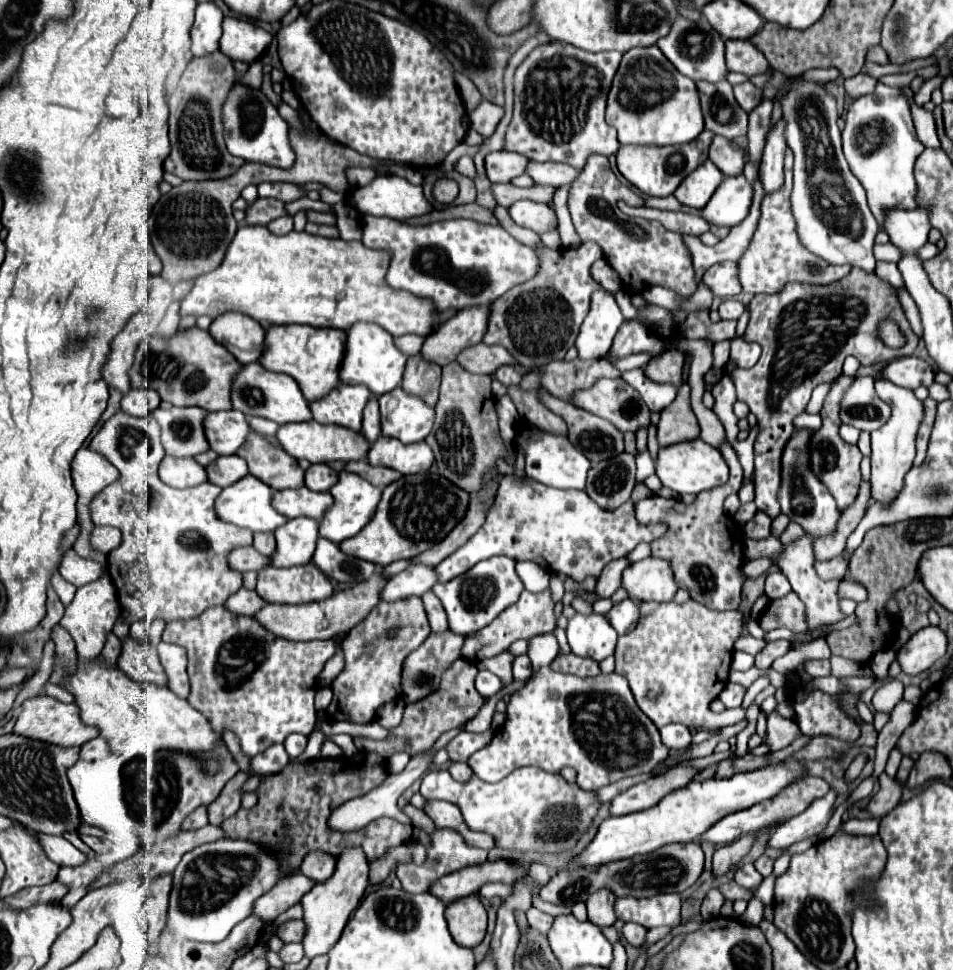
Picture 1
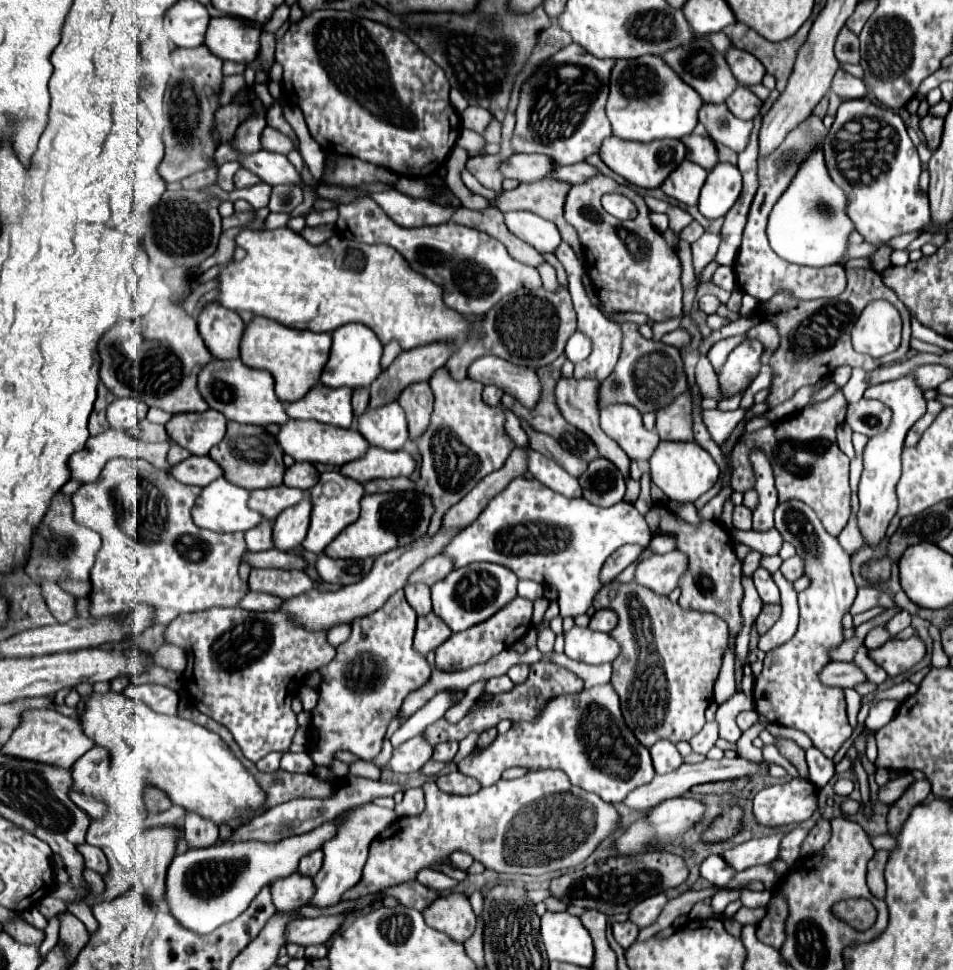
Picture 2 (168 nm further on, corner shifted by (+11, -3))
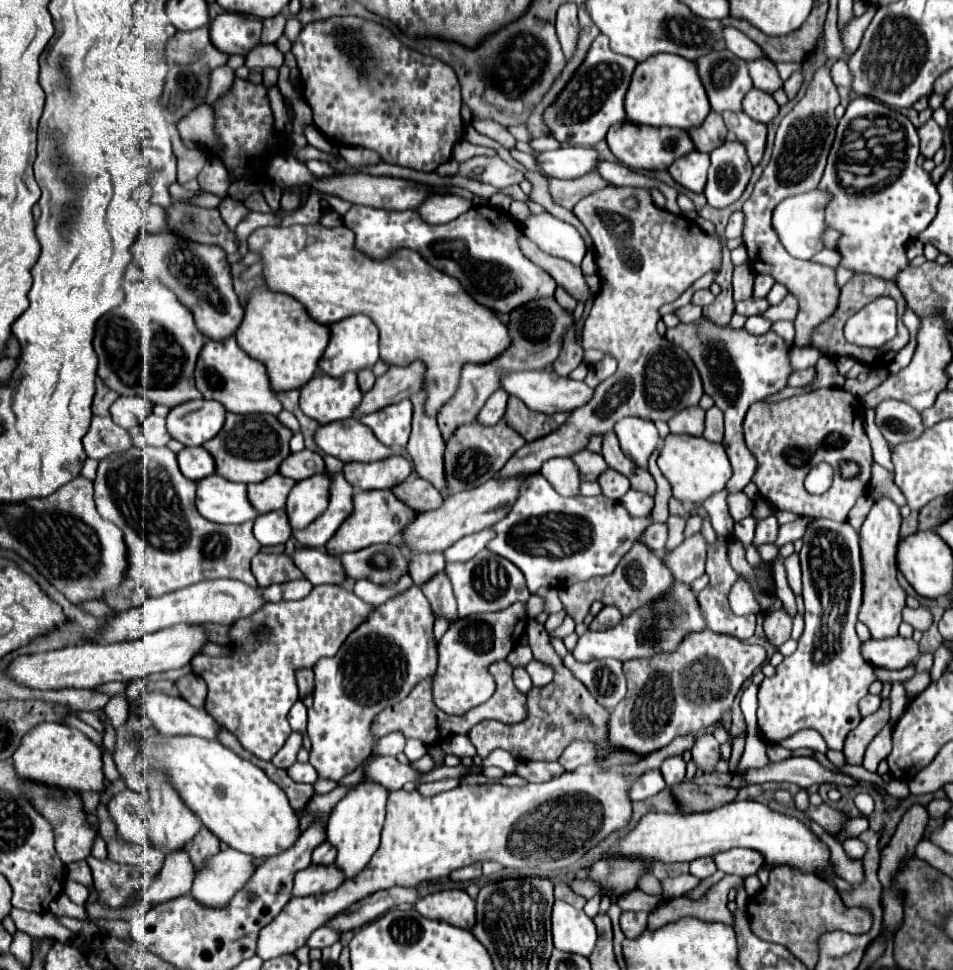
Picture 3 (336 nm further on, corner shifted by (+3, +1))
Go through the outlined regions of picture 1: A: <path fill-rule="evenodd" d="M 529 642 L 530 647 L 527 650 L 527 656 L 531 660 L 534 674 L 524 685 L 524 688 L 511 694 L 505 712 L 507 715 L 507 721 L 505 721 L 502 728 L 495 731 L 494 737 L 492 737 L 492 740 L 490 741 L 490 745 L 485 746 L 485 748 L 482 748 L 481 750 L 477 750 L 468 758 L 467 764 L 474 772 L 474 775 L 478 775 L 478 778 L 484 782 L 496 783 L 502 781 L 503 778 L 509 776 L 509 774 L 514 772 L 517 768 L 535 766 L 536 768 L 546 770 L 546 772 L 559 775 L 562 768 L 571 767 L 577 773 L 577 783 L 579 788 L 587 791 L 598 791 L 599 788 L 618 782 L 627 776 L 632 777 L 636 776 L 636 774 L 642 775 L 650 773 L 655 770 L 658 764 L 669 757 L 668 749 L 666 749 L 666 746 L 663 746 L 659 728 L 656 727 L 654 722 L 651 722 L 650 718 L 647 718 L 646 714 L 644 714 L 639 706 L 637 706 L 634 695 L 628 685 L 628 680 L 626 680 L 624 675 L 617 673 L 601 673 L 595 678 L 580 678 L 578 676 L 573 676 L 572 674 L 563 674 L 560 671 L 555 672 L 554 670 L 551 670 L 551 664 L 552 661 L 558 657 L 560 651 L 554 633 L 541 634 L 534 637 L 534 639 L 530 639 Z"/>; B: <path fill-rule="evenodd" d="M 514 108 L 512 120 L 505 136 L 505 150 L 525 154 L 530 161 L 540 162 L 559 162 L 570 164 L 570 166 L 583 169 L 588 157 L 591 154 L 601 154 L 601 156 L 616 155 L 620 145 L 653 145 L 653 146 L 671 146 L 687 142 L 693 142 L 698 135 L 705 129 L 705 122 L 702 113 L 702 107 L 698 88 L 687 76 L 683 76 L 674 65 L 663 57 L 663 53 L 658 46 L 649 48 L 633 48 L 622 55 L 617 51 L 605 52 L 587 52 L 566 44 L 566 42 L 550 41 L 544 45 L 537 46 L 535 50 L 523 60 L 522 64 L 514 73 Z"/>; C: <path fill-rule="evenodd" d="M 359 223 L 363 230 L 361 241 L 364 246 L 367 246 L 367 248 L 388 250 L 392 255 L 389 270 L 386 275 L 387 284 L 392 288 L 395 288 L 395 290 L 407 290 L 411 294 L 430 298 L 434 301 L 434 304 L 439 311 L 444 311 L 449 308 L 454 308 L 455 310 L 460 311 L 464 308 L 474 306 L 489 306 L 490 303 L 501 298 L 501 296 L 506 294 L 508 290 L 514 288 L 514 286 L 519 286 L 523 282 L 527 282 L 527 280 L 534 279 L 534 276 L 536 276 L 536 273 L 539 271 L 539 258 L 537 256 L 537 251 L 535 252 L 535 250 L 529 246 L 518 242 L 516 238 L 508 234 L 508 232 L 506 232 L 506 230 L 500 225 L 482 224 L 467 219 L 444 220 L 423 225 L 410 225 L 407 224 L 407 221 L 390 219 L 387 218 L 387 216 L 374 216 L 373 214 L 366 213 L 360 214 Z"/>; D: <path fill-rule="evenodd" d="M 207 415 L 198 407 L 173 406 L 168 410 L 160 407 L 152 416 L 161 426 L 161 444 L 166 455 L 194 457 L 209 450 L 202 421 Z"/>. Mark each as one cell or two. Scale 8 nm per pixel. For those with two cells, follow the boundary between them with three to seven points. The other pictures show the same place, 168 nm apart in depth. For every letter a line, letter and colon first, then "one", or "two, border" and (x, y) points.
A: one
B: two, border (623, 55), (613, 75), (604, 111), (604, 118), (615, 129), (620, 144)
C: one
D: one

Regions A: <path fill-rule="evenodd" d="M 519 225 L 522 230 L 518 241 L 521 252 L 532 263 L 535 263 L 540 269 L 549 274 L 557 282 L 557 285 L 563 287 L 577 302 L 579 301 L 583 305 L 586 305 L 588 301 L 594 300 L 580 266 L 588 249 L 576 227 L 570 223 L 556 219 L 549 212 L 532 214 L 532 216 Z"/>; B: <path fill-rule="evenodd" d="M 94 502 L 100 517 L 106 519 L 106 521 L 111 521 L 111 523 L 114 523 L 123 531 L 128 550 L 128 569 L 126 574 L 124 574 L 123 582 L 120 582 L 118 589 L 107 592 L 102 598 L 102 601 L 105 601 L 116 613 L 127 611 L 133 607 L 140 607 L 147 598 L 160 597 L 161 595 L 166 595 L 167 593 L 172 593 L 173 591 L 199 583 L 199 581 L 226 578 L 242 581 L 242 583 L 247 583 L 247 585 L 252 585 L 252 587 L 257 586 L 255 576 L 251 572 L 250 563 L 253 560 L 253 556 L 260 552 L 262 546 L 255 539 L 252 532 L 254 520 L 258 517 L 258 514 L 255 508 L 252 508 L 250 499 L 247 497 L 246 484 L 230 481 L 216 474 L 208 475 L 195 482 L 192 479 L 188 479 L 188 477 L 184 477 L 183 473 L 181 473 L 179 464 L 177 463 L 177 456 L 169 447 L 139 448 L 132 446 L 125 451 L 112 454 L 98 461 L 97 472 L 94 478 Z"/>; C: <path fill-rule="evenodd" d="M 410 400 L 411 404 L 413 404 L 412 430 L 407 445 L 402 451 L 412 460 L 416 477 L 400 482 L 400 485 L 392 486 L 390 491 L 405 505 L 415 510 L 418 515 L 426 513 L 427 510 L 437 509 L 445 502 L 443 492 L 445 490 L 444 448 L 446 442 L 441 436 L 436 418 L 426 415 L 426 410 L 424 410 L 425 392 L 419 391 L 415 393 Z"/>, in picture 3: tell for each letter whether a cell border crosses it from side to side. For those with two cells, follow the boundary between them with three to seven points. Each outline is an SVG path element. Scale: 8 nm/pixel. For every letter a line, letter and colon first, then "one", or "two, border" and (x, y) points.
A: two, border (522, 234), (532, 240), (544, 252), (579, 266)
B: two, border (196, 482), (194, 504), (196, 510), (205, 518), (219, 523), (253, 520)
C: two, border (416, 476), (428, 480), (442, 493)

